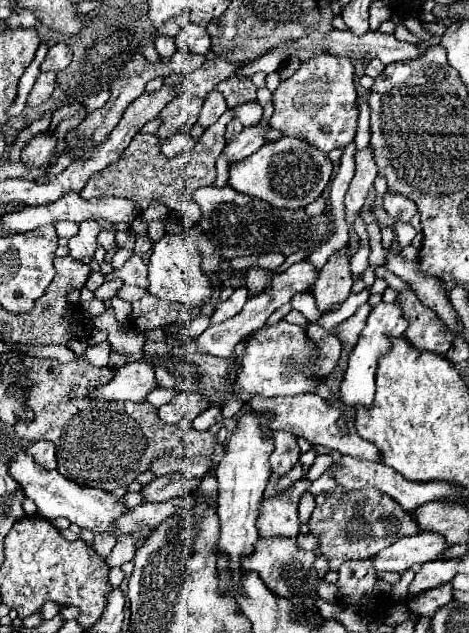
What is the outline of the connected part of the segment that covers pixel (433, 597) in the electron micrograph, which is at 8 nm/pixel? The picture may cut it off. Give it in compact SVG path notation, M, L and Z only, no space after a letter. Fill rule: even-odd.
M447 583L445 587L433 587L433 591L421 591L421 595L413 595L413 599L409 599L409 609L413 613L433 617L433 613L441 605L447 605L451 597L453 597L453 587Z

